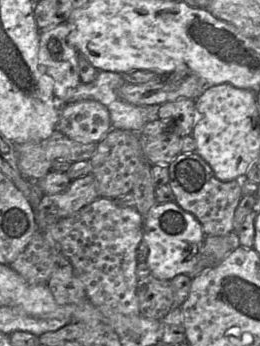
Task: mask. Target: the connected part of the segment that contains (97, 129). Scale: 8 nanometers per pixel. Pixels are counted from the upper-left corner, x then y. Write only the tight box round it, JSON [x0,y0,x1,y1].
[57,100,112,143]

